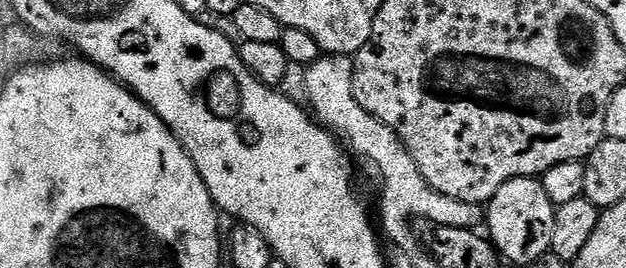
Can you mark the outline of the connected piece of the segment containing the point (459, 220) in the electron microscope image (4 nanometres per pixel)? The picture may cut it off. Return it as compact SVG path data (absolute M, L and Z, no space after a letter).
M319 55L312 64L307 65L306 101L313 116L325 128L344 138L345 148L355 158L363 157L368 164L378 168L378 177L382 180L382 202L379 203L378 209L382 212L381 228L384 233L386 228L388 236L396 236L402 229L402 221L410 221L413 217L431 221L431 226L434 227L443 225L457 229L477 230L485 222L486 210L483 206L460 203L460 199L448 199L448 195L437 193L426 182L424 175L420 175L416 159L412 159L408 147L404 147L396 131L376 119L376 115L364 111L364 107L360 107L354 94L353 56Z

